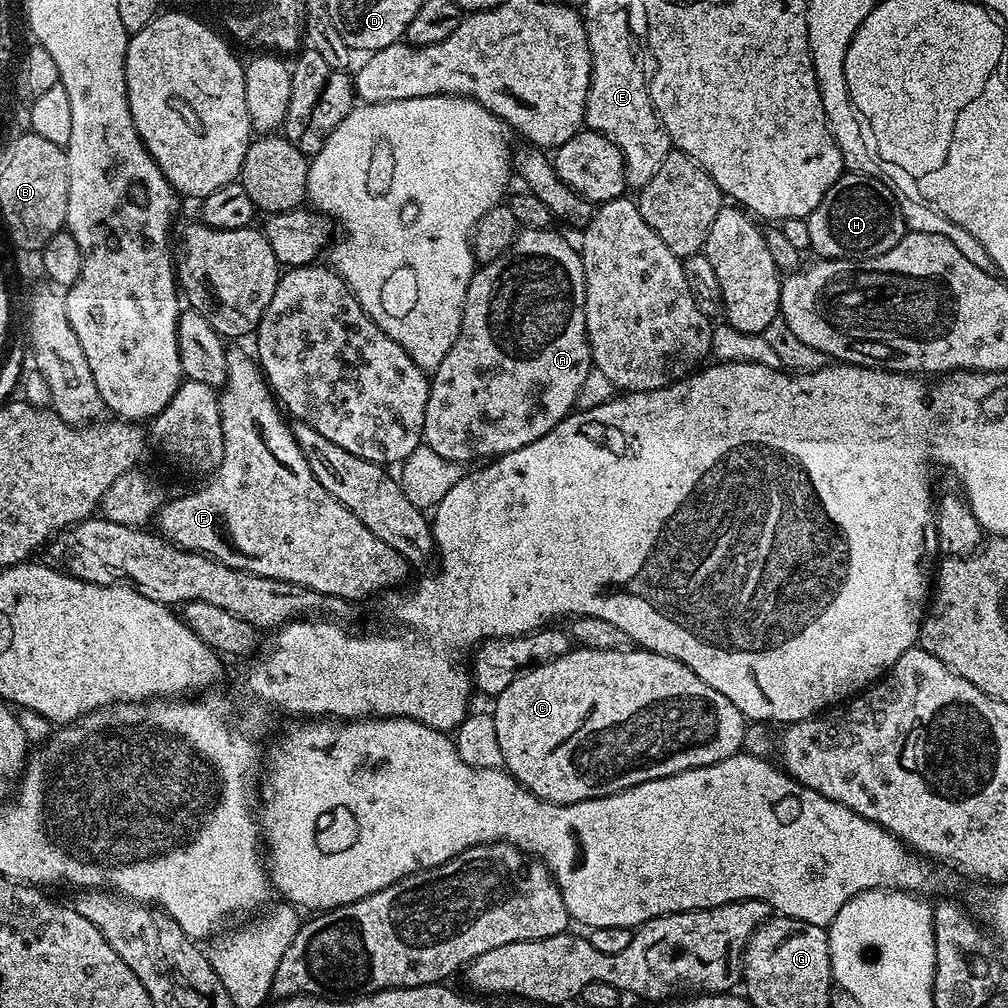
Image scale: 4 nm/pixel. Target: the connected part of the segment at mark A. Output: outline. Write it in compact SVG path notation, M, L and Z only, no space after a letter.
M551 227L524 228L517 231L516 241L501 256L494 258L494 262L479 265L473 272L472 281L469 282L466 290L464 313L458 330L458 338L454 342L454 346L450 346L450 354L446 354L446 358L442 358L442 362L430 376L422 440L430 450L434 450L434 454L438 454L438 458L446 458L450 462L464 466L467 465L467 460L484 462L489 458L504 456L507 452L522 450L522 446L530 446L530 442L538 442L538 438L542 438L542 434L554 430L554 426L558 426L558 422L566 419L576 408L578 390L586 379L586 374L590 374L590 370L594 366L586 334L584 271L579 251L573 245L571 248L558 233L552 231Z

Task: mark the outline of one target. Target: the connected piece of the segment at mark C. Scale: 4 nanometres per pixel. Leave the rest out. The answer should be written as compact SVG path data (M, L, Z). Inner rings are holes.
M639 646L614 650L573 647L571 652L522 672L518 678L514 678L510 686L506 686L506 690L502 690L500 695L495 697L493 704L496 705L491 706L490 713L498 736L503 767L526 791L533 792L538 799L551 804L573 804L590 798L612 797L616 792L633 788L642 782L650 782L654 778L666 778L674 774L682 774L682 770L705 768L714 762L722 762L722 758L736 755L744 746L746 718L740 713L738 706L734 706L734 702L726 698L726 694L714 690L714 686L706 686L706 682L702 682L702 678L698 678L698 674L694 674L694 670L690 670L682 662L666 654L648 652Z

